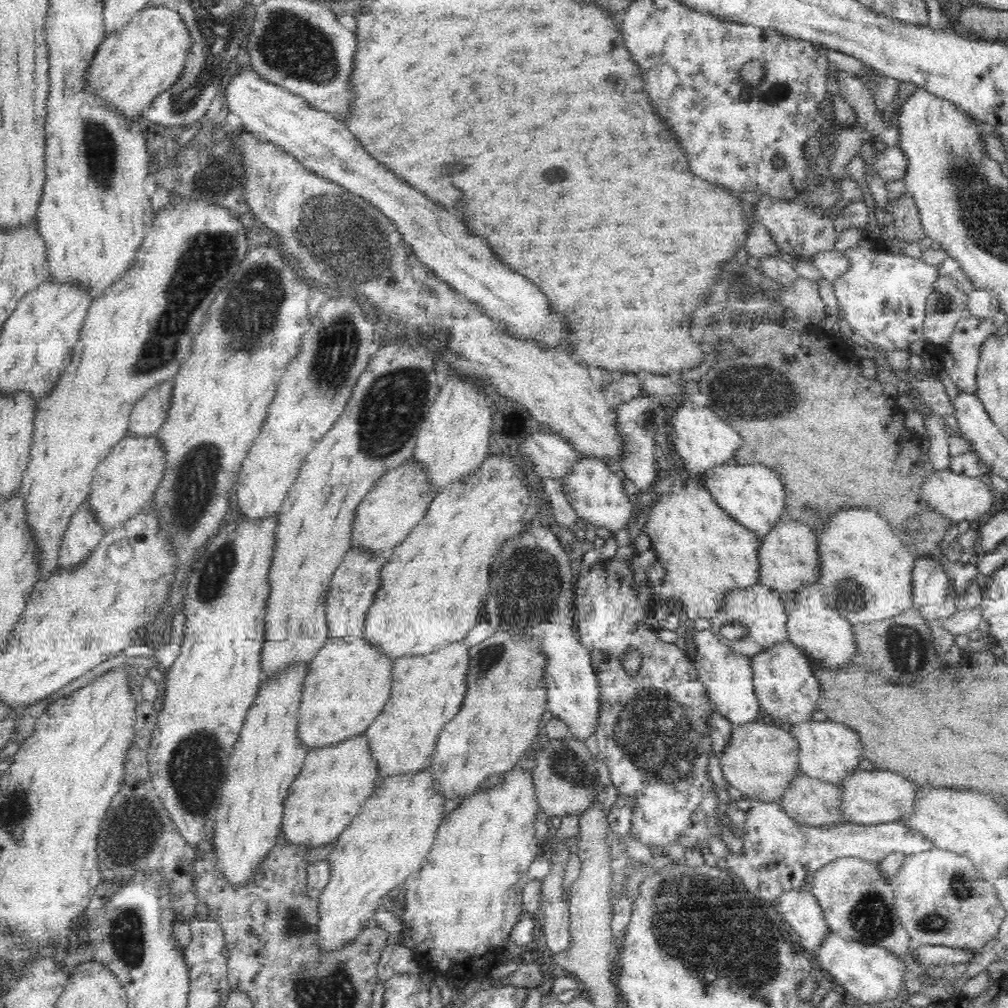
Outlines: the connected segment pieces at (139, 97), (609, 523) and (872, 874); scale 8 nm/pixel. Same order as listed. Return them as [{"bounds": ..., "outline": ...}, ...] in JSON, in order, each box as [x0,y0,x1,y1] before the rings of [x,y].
[{"bounds":[88,4,194,119],"outline":[[[148,4],[136,11],[122,30],[106,34],[92,60],[88,87],[98,97],[112,101],[126,117],[137,119],[161,92],[182,76],[192,46],[194,39],[180,11],[166,5]]]},{"bounds":[562,458,638,533],"outline":[[[580,458],[574,470],[562,478],[563,492],[574,507],[580,523],[589,523],[597,528],[606,528],[612,533],[627,529],[630,520],[638,512],[636,504],[624,491],[623,475],[611,465],[595,458]]]},{"bounds":[808,858,912,958],"outline":[[[840,858],[832,864],[823,866],[812,875],[808,888],[824,909],[824,917],[834,934],[845,939],[854,939],[868,945],[884,946],[903,958],[910,950],[912,940],[908,931],[903,928],[894,900],[893,885],[888,884],[879,873],[878,864],[869,864],[859,858]]]}]

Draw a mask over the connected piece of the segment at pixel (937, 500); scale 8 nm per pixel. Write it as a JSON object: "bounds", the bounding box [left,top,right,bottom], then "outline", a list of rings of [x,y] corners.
{"bounds":[922,470,996,525],"outline":[[[952,470],[934,471],[924,480],[922,493],[926,495],[928,503],[948,517],[954,523],[967,520],[976,525],[991,517],[992,506],[996,506],[996,494],[982,481],[982,477],[969,477],[952,472]]]}

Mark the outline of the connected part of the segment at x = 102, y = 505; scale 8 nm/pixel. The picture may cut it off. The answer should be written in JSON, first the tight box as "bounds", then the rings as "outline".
{"bounds":[89,435,166,529],"outline":[[[158,435],[130,436],[120,439],[110,454],[96,468],[89,493],[90,507],[104,529],[118,526],[133,517],[148,501],[152,501],[164,474],[166,474],[166,449]]]}

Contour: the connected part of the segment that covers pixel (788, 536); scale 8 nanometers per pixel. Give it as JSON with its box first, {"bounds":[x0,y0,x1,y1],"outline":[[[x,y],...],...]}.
{"bounds":[760,514,822,599],"outline":[[[784,514],[776,528],[770,530],[770,534],[762,539],[760,546],[760,583],[772,587],[785,599],[795,597],[795,593],[816,584],[820,580],[820,568],[822,568],[822,556],[819,551],[818,533],[812,527],[794,520],[790,515]]]}

